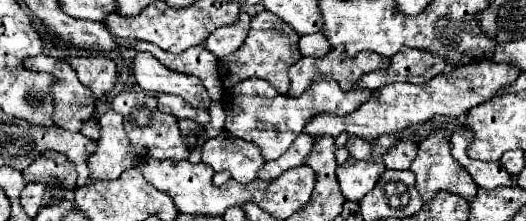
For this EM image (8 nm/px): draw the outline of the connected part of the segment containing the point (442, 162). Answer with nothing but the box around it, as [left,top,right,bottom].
[410,125,478,203]

